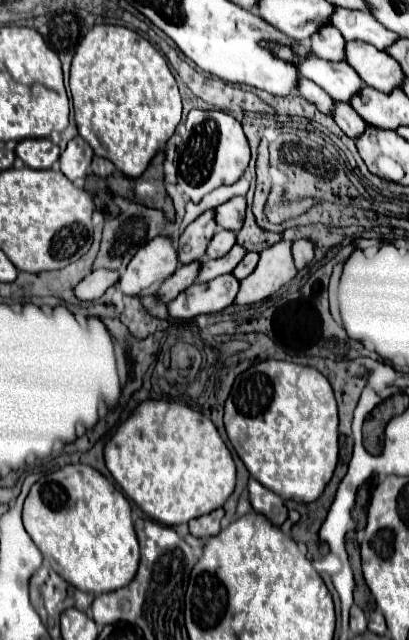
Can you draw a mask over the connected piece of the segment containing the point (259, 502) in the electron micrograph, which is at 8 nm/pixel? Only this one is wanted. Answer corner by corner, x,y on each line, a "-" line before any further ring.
249,479
247,489
249,489
249,501
251,501
253,511
265,515
277,527
287,519
287,509
285,509
283,499
279,495
275,495
269,489
265,489
255,479

